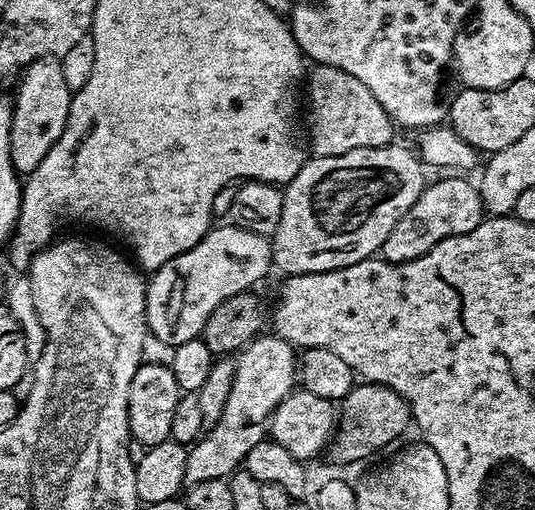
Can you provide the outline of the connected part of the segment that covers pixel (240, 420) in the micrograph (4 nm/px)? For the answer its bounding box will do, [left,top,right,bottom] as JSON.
[184,336,298,487]

